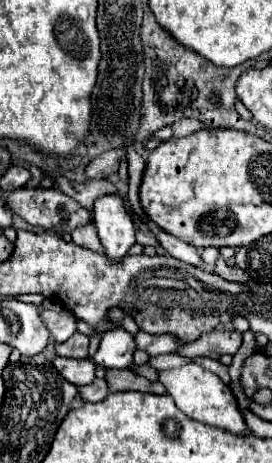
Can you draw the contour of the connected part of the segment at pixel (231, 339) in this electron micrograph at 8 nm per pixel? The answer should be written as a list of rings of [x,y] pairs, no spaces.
[[[211,331],[195,339],[195,343],[185,343],[183,349],[175,351],[181,357],[209,357],[219,359],[221,355],[235,355],[241,347],[241,335],[237,331]]]

